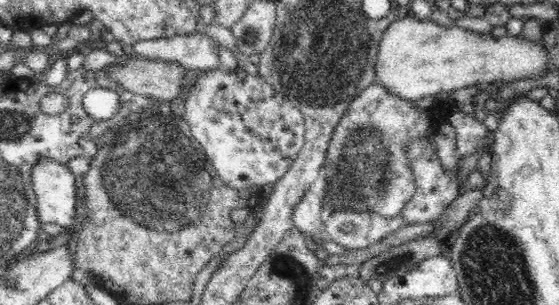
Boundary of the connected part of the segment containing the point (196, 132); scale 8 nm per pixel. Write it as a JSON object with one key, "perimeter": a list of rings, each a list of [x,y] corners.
{"perimeter":[[[220,64],[216,68],[208,68],[208,72],[204,73],[194,84],[186,85],[186,91],[188,92],[188,98],[185,102],[186,108],[183,118],[188,122],[194,140],[198,140],[197,143],[201,145],[204,152],[208,155],[210,162],[212,162],[214,168],[217,170],[218,176],[230,188],[244,190],[244,188],[250,188],[250,186],[268,186],[268,184],[274,184],[277,180],[280,180],[288,172],[288,169],[296,160],[305,143],[305,120],[301,110],[292,106],[290,101],[286,100],[280,92],[277,92],[271,84],[268,84],[262,76],[249,74],[242,69],[230,69]]]}

